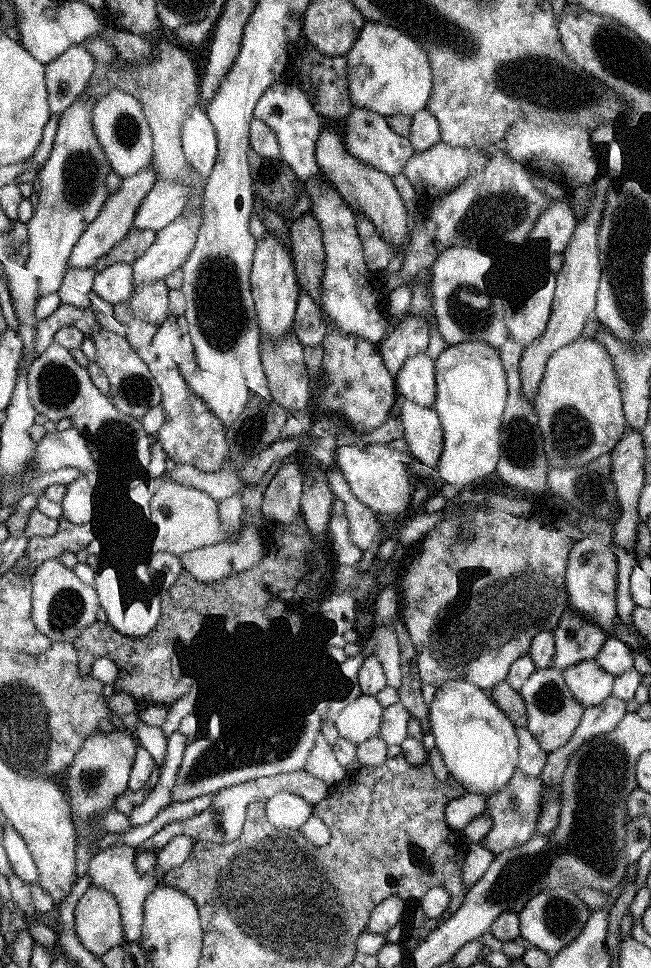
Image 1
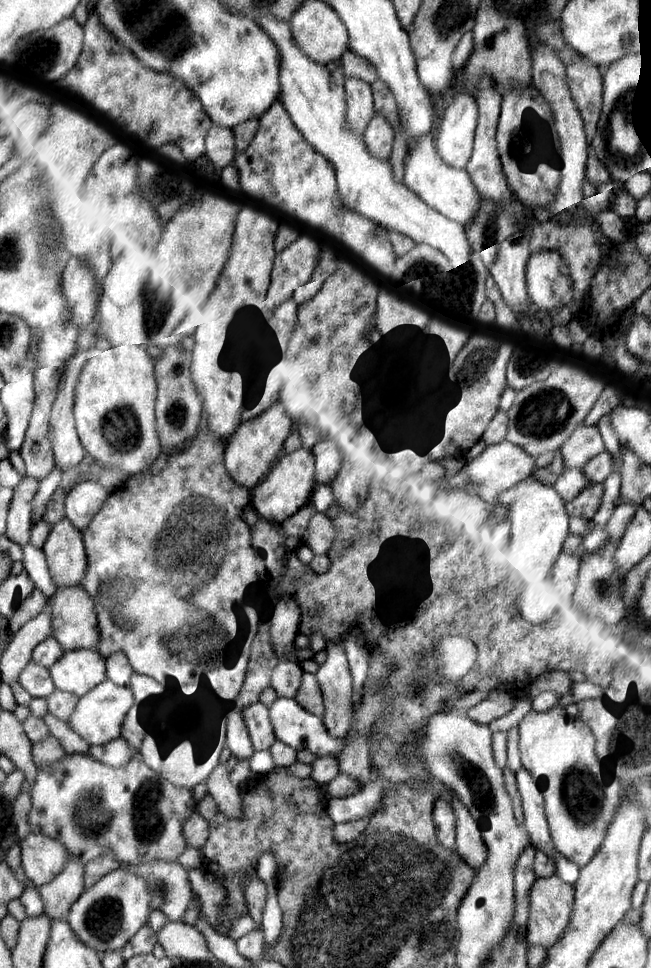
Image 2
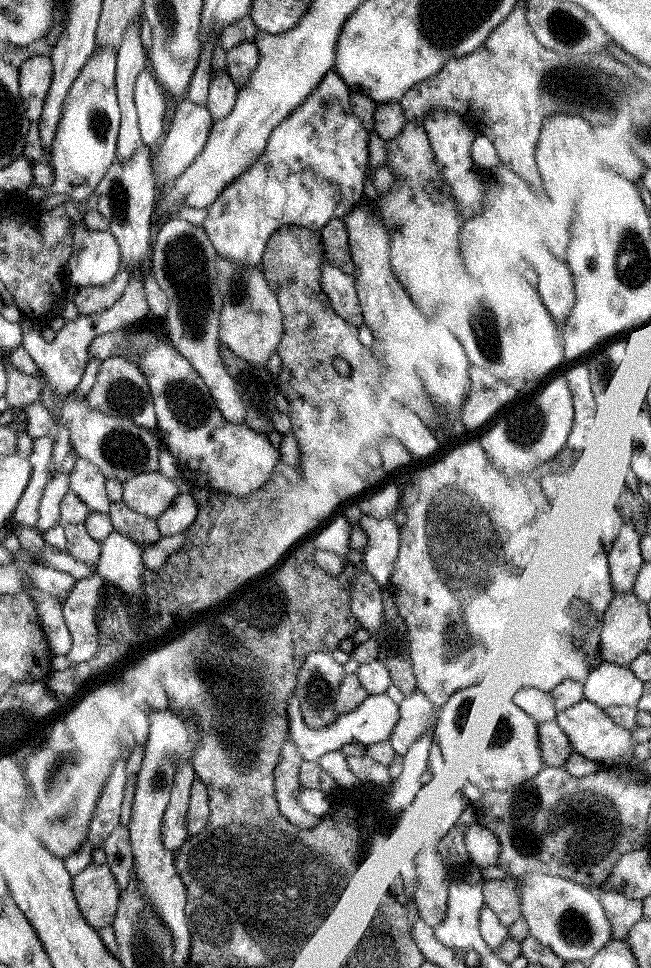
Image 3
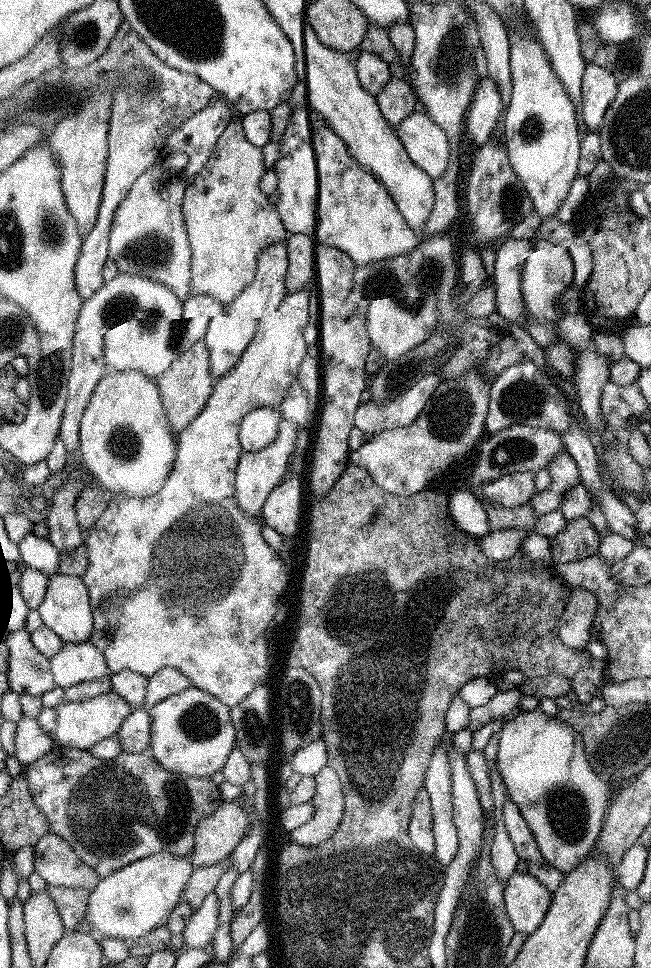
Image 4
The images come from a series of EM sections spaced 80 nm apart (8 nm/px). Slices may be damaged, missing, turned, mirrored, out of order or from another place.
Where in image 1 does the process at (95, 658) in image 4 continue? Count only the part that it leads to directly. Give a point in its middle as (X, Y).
(588, 684)

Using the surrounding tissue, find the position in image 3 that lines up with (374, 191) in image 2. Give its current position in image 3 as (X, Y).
(231, 159)

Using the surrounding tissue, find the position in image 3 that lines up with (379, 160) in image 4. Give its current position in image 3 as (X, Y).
(233, 145)

